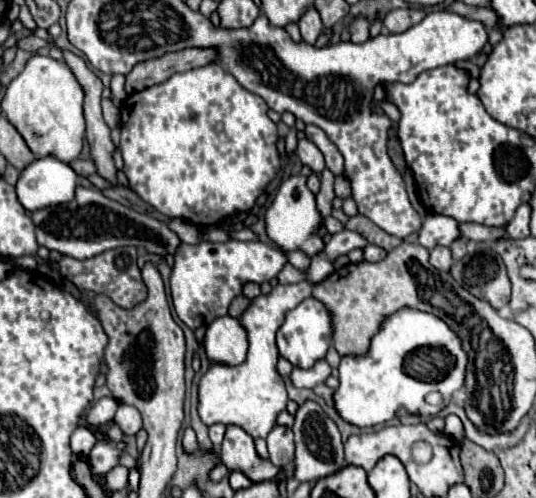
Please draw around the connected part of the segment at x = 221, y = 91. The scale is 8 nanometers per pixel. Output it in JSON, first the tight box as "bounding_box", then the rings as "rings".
{"bounding_box":[121,64,281,226],"rings":[[[207,64],[173,74],[163,84],[129,94],[121,104],[123,172],[129,188],[157,212],[183,218],[197,226],[215,226],[225,218],[253,208],[257,196],[281,168],[277,152],[277,126],[267,116],[261,96],[241,88],[221,64]]]}

